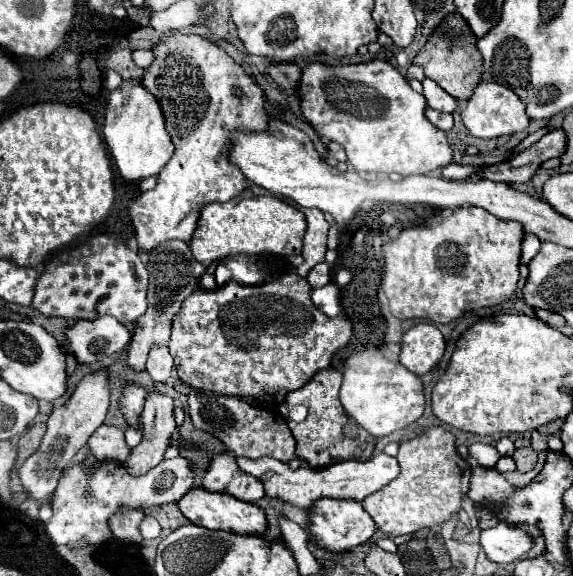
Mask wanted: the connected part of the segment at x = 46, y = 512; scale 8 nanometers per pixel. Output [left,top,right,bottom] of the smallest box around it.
[18,371,110,521]

